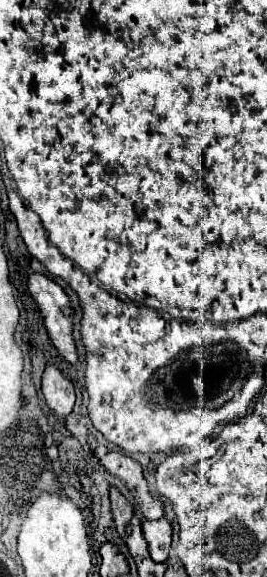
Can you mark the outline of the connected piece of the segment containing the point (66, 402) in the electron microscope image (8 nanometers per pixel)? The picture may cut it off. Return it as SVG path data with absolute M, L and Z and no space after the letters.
M48 364L46 370L44 370L44 376L42 376L42 394L46 398L46 404L50 406L50 410L58 418L66 418L72 412L74 400L76 400L74 386L52 364Z

